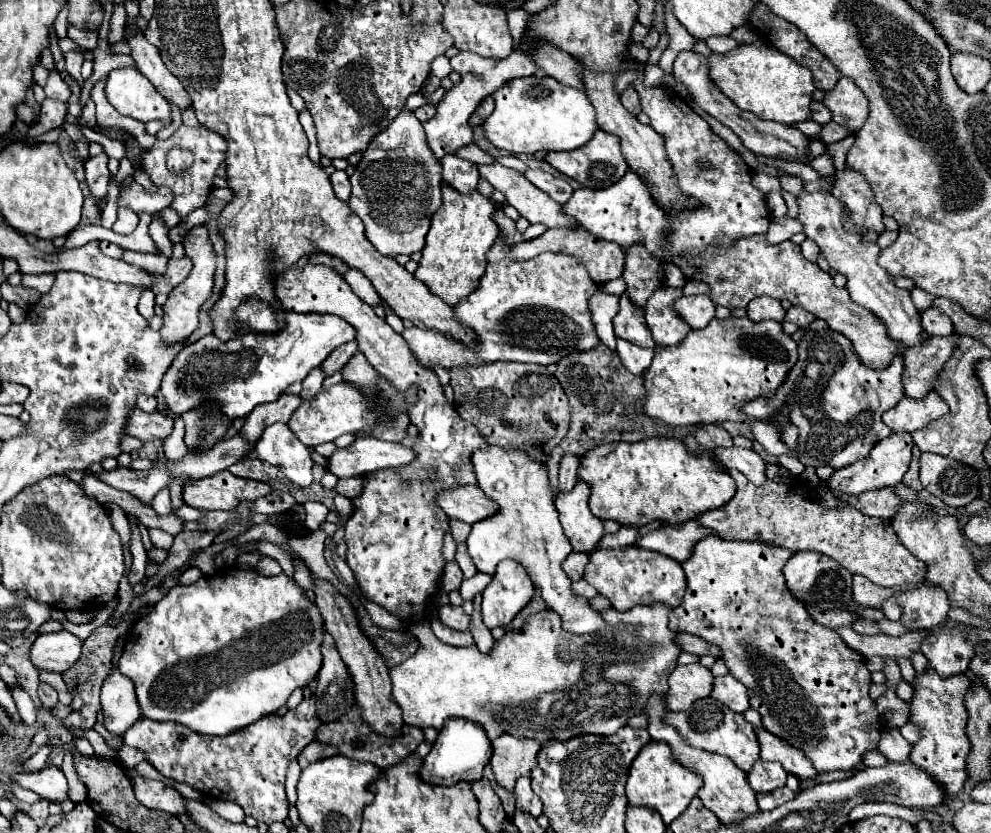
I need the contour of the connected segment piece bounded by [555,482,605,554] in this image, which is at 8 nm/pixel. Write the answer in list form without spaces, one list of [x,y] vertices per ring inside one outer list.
[[[577,482],[577,486],[571,492],[557,494],[555,506],[565,536],[569,538],[573,550],[591,554],[593,550],[599,548],[605,530],[603,530],[603,520],[591,514],[587,498],[589,498],[589,486],[585,482]]]

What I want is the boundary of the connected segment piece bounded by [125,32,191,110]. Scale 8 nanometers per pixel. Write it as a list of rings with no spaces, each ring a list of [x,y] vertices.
[[[143,32],[129,34],[125,42],[131,46],[131,56],[137,64],[137,70],[151,80],[151,84],[173,104],[177,104],[181,110],[191,106],[191,100],[181,86],[181,82],[167,70],[167,66],[161,60],[161,54],[155,46],[147,42]]]

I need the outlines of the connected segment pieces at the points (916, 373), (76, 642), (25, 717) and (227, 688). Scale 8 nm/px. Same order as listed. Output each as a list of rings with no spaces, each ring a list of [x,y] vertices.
[[[959,334],[929,338],[919,348],[911,348],[903,354],[903,386],[907,396],[923,398],[931,390],[931,380],[935,378],[935,372],[941,370],[943,364],[953,356],[957,342]]]
[[[67,630],[39,634],[31,646],[31,662],[39,670],[65,672],[83,654],[83,640]]]
[[[19,686],[11,687],[10,690],[22,721],[27,725],[35,723],[37,710],[28,693]]]
[[[229,568],[225,572],[213,574],[213,576],[203,576],[199,578],[195,584],[177,584],[175,588],[171,588],[155,606],[149,614],[141,616],[129,630],[127,640],[125,640],[125,652],[119,660],[119,668],[123,674],[127,674],[133,684],[135,684],[135,692],[137,692],[137,700],[139,700],[139,708],[143,712],[143,716],[157,720],[157,722],[177,722],[187,726],[189,730],[197,732],[197,734],[205,734],[205,736],[227,736],[233,734],[237,730],[241,730],[243,726],[249,726],[253,722],[257,722],[259,718],[277,712],[279,708],[285,706],[287,698],[291,696],[291,692],[299,686],[309,684],[321,666],[321,646],[323,640],[323,618],[319,614],[319,608],[315,604],[309,602],[309,598],[305,598],[305,592],[293,582],[289,580],[285,574],[279,576],[261,576],[257,570],[239,570],[239,568]]]

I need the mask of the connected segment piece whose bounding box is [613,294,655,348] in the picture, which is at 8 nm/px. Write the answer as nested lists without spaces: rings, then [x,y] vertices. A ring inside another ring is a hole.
[[[625,294],[621,296],[621,310],[613,318],[613,326],[615,326],[615,334],[619,338],[625,338],[637,346],[655,348],[653,336],[649,334],[649,328],[645,326],[641,308],[637,304],[633,304],[631,298]]]

